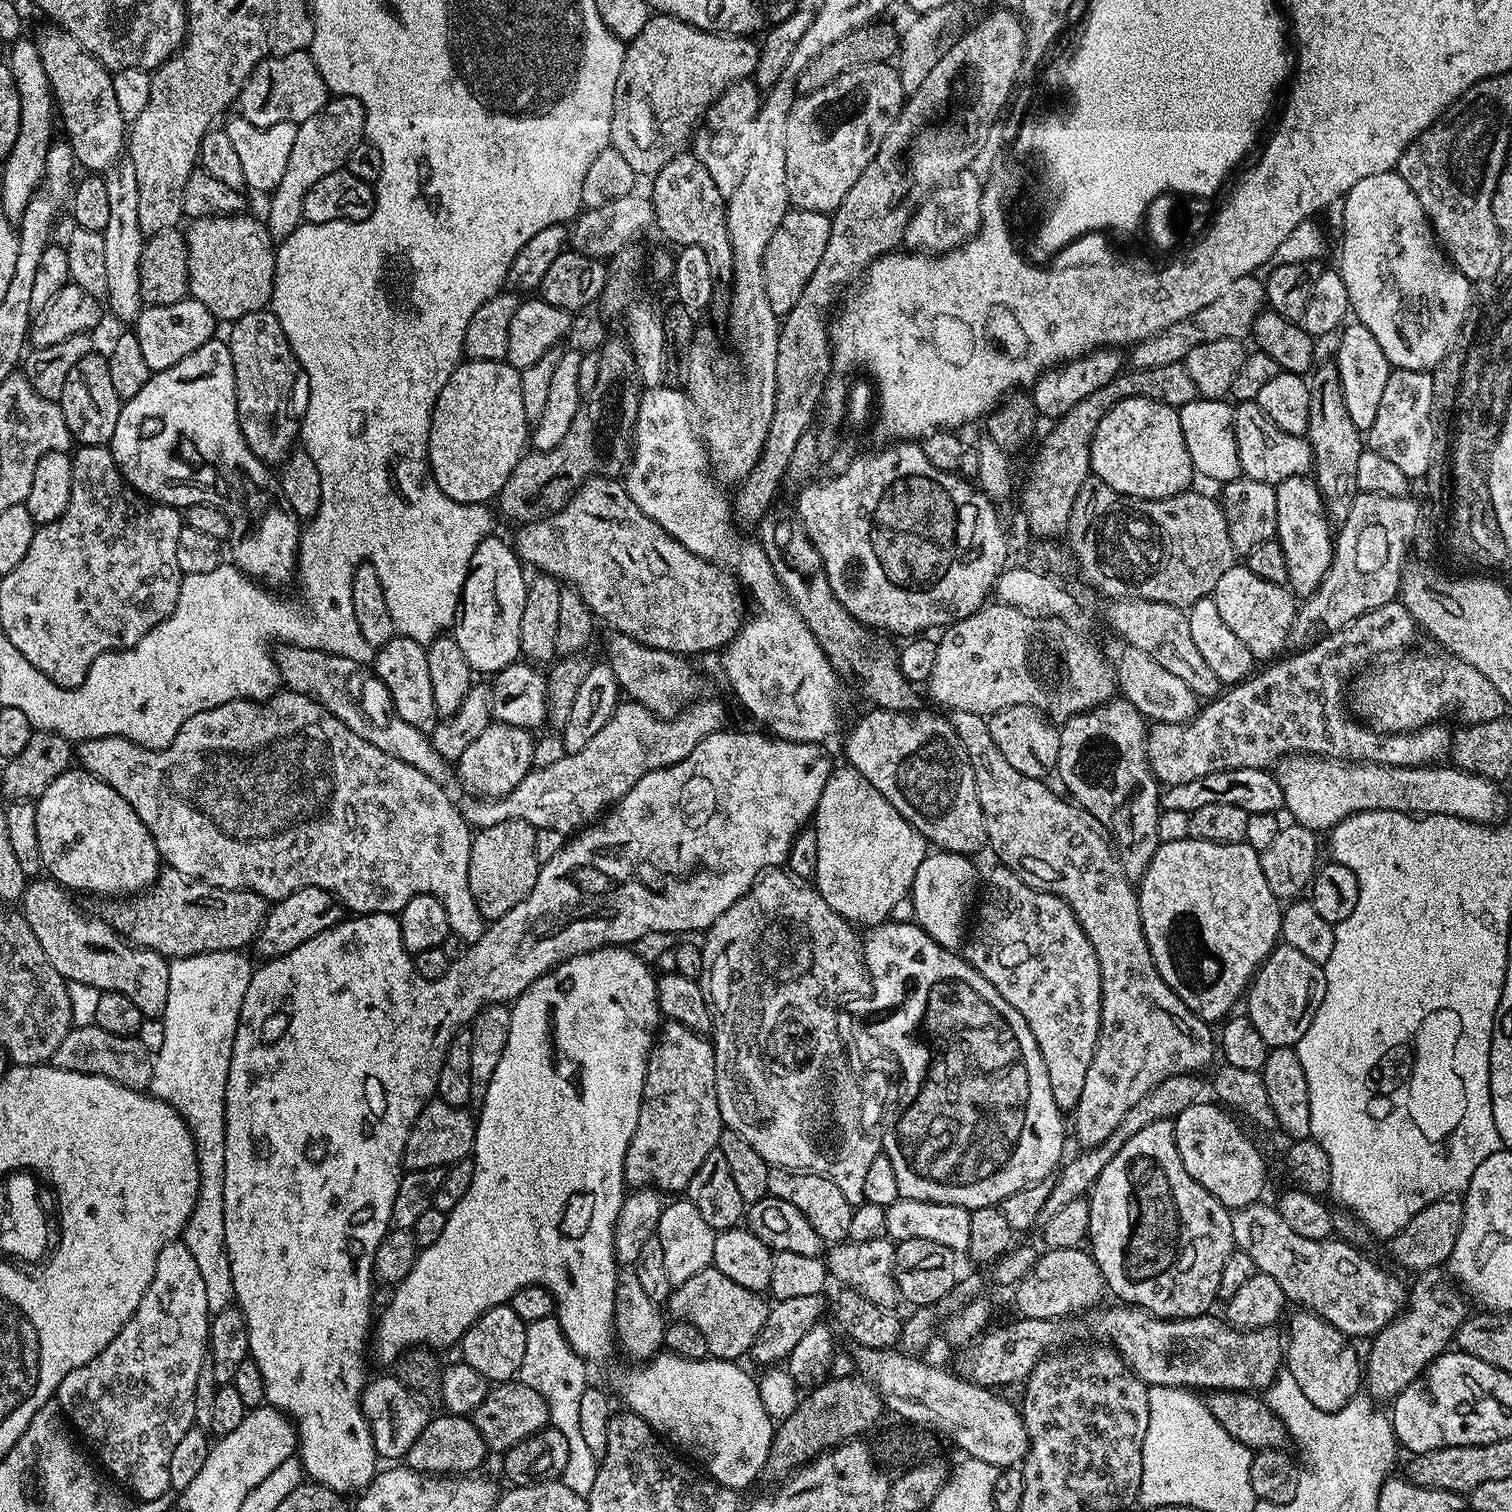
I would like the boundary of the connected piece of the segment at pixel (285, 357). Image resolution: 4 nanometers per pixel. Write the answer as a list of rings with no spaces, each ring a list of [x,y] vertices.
[[[270,310],[246,314],[235,320],[231,328],[232,333],[226,336],[226,343],[236,367],[236,413],[240,429],[248,449],[259,460],[264,461],[268,466],[276,463],[279,465],[293,451],[292,443],[297,443],[300,435],[301,413],[288,412],[288,403],[291,402],[292,391],[296,388],[296,376],[298,380],[296,355],[292,353],[292,347],[278,318]]]

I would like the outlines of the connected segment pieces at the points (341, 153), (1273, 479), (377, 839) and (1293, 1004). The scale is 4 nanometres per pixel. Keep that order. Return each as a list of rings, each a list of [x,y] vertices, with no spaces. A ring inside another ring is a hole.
[[[333,95],[313,117],[298,125],[290,150],[290,162],[286,162],[286,174],[282,174],[282,182],[278,182],[276,191],[270,196],[272,205],[266,227],[273,237],[286,237],[300,225],[306,197],[318,181],[347,165],[350,150],[365,139],[365,122],[364,107],[358,98]]]
[[[1244,406],[1236,412],[1236,445],[1241,473],[1249,480],[1273,486],[1291,476],[1305,475],[1314,464],[1307,439],[1286,434],[1255,406]]]
[[[280,690],[265,703],[268,708],[248,708],[248,700],[232,700],[232,716],[236,716],[236,720],[244,716],[244,724],[248,724],[248,740],[244,740],[240,732],[228,732],[228,736],[232,736],[232,740],[228,740],[228,752],[232,752],[232,756],[228,756],[228,764],[232,764],[232,772],[228,772],[228,784],[220,784],[220,780],[216,780],[216,788],[208,784],[208,768],[212,768],[208,760],[212,760],[212,752],[216,752],[216,760],[220,760],[220,752],[224,752],[224,748],[208,748],[208,756],[204,756],[204,760],[200,760],[200,752],[192,756],[192,752],[184,752],[184,748],[172,748],[172,772],[168,772],[168,780],[172,780],[172,804],[168,804],[168,812],[164,812],[160,804],[148,804],[148,812],[144,812],[144,808],[136,811],[138,818],[142,818],[142,822],[148,820],[145,826],[148,827],[149,834],[156,832],[154,836],[164,836],[164,840],[168,840],[168,844],[164,844],[164,848],[168,848],[168,856],[163,863],[169,869],[181,872],[184,876],[193,876],[195,880],[205,880],[207,884],[213,884],[219,888],[257,892],[268,902],[281,900],[283,896],[289,896],[299,888],[325,888],[340,901],[345,909],[353,908],[351,911],[356,914],[373,912],[399,914],[406,906],[406,902],[410,902],[410,898],[431,896],[433,892],[436,892],[436,874],[442,874],[442,870],[448,870],[448,874],[454,876],[454,882],[458,883],[454,884],[456,890],[446,892],[444,909],[450,918],[466,915],[469,908],[466,903],[468,863],[474,832],[466,819],[455,820],[452,817],[456,808],[452,805],[451,798],[422,769],[407,764],[409,762],[407,759],[397,755],[391,756],[378,750],[378,746],[366,742],[366,738],[354,734],[354,730],[338,722],[336,714],[328,716],[326,712],[321,712],[317,705],[303,700],[301,693]],[[428,804],[432,804],[432,812],[427,807]]]
[[[1265,962],[1260,965],[1255,973],[1254,979],[1251,981],[1250,987],[1246,992],[1246,1000],[1248,996],[1248,1009],[1246,1015],[1249,1022],[1254,1026],[1254,1030],[1258,1030],[1258,1034],[1262,1034],[1262,1042],[1266,1042],[1269,1049],[1274,1048],[1291,1048],[1302,1038],[1302,1034],[1306,1034],[1306,1030],[1312,1021],[1312,1013],[1314,1011],[1314,996],[1307,992],[1302,985],[1287,984],[1280,977],[1280,972],[1276,968],[1271,968],[1271,963]]]

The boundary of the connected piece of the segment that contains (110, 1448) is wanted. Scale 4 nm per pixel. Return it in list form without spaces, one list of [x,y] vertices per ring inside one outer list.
[[[182,1242],[166,1243],[162,1246],[162,1250],[156,1259],[154,1278],[138,1302],[136,1315],[127,1320],[123,1330],[89,1364],[70,1370],[70,1374],[66,1374],[66,1378],[62,1378],[60,1388],[56,1391],[55,1399],[60,1405],[61,1412],[70,1421],[71,1427],[73,1429],[77,1428],[92,1443],[92,1448],[100,1455],[101,1462],[112,1471],[113,1478],[111,1477],[111,1479],[113,1481],[121,1480],[125,1484],[123,1487],[133,1497],[139,1498],[141,1501],[159,1500],[167,1497],[169,1495],[167,1492],[170,1492],[172,1488],[170,1482],[170,1454],[174,1454],[174,1446],[178,1446],[178,1442],[182,1442],[182,1434],[186,1434],[194,1427],[195,1420],[192,1419],[196,1416],[196,1387],[200,1384],[200,1371],[203,1368],[205,1371],[206,1357],[209,1355],[209,1323],[210,1313],[206,1306],[206,1286],[202,1282],[202,1274],[198,1274],[194,1254],[190,1254],[190,1250]]]

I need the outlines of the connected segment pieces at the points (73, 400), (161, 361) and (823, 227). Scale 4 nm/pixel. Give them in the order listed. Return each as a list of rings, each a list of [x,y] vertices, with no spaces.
[[[103,351],[87,352],[76,363],[76,368],[70,370],[62,386],[58,403],[62,410],[62,418],[66,418],[66,426],[77,445],[104,446],[111,441],[114,426],[118,426],[118,414],[122,402],[112,385],[108,357]]]
[[[185,298],[173,304],[153,304],[145,307],[134,321],[134,331],[142,346],[142,355],[146,357],[149,373],[161,372],[194,354],[198,346],[213,339],[212,332],[218,327],[215,316],[202,306],[202,302]]]
[[[798,208],[789,210],[782,218],[778,230],[774,230],[770,246],[766,246],[764,274],[766,297],[776,317],[783,318],[788,315],[810,278],[818,272],[818,262],[822,262],[822,253],[826,250],[831,229],[832,221],[825,213]]]

